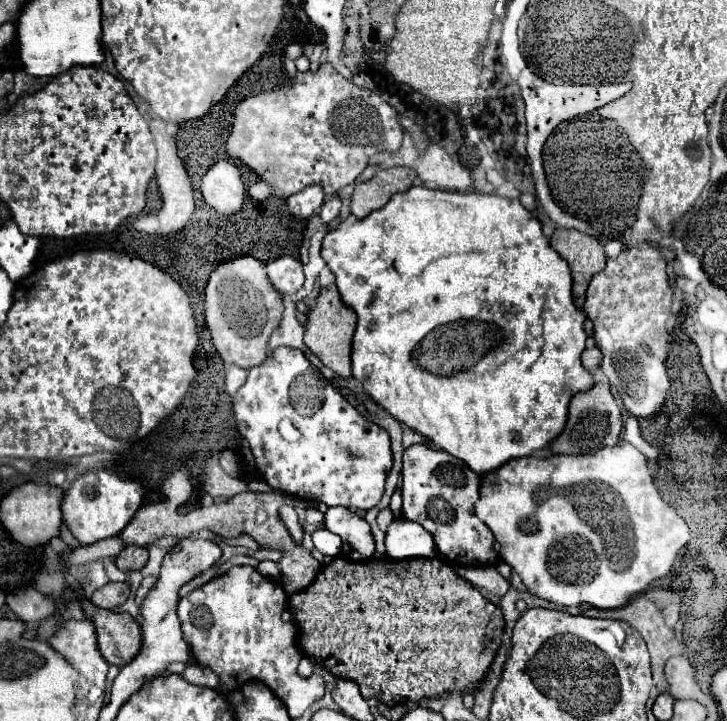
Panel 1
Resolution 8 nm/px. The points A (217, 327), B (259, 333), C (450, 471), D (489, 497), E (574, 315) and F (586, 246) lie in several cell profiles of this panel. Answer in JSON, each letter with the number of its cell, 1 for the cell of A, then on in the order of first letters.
{"A":1,"B":1,"C":2,"D":3,"E":4,"F":5}

